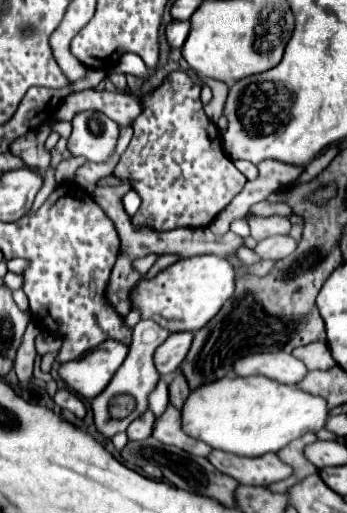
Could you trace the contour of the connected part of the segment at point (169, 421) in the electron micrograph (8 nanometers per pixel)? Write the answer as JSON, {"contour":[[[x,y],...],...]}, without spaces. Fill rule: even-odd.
{"contour":[[[168,403],[166,411],[156,419],[156,425],[154,425],[154,431],[152,431],[152,437],[166,443],[166,445],[176,445],[192,455],[202,455],[206,457],[212,447],[206,445],[204,441],[196,441],[192,437],[188,437],[182,427],[180,427],[180,409],[172,407]]]}

